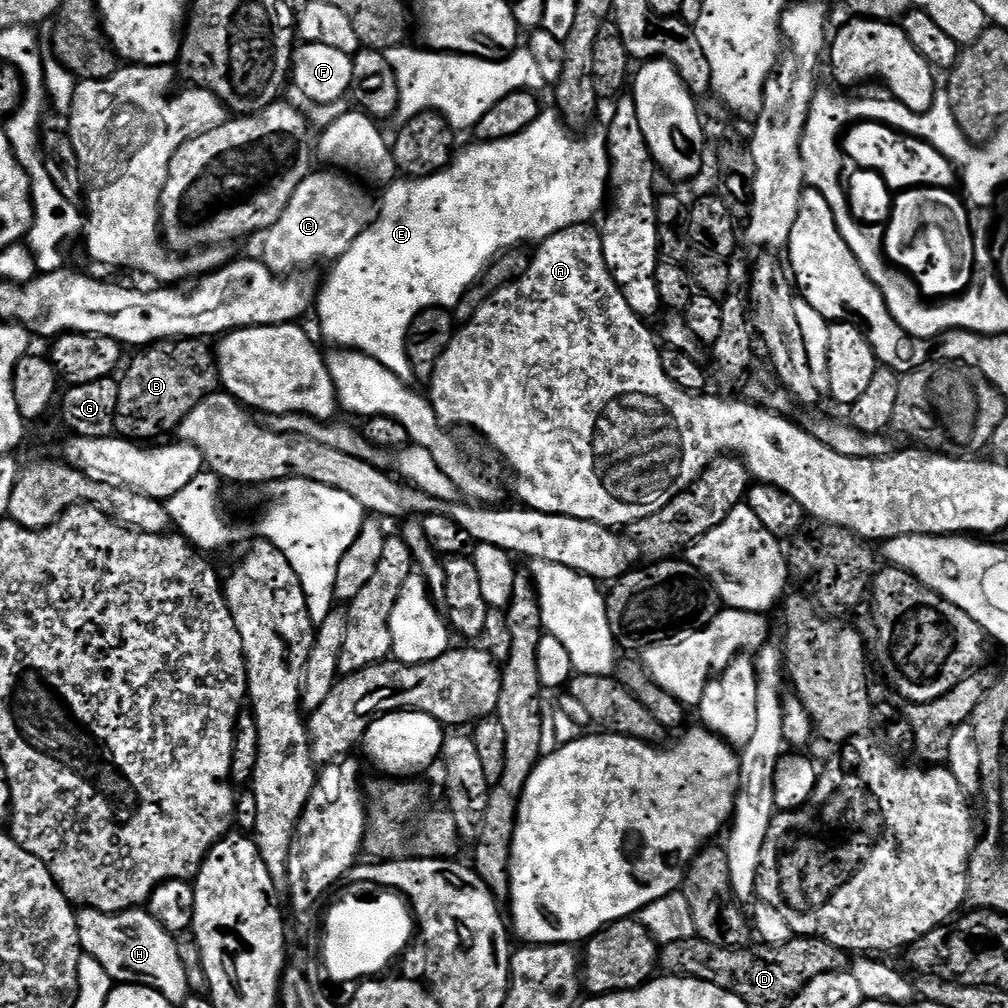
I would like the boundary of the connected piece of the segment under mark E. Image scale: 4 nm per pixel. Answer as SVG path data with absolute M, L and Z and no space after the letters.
M555 110L541 111L540 117L526 130L514 134L514 138L505 140L490 140L487 142L473 143L473 148L468 148L464 153L453 159L448 167L441 172L434 173L433 176L418 176L415 178L397 178L383 189L384 204L379 205L376 220L361 234L350 246L350 250L345 256L335 261L332 273L328 276L328 281L322 284L318 295L314 301L314 313L320 319L320 332L337 349L351 348L357 352L365 352L370 358L382 362L386 370L390 370L398 378L406 382L413 379L410 358L408 357L408 331L414 322L414 318L422 310L427 308L447 308L455 309L457 302L466 294L466 290L471 284L477 283L489 264L496 259L501 250L516 250L519 244L539 245L540 241L558 234L558 230L566 230L575 224L589 223L592 215L603 209L606 204L606 197L610 192L610 181L608 179L608 138L603 131L596 132L593 136L580 136L584 134L573 134L560 119L559 112Z

